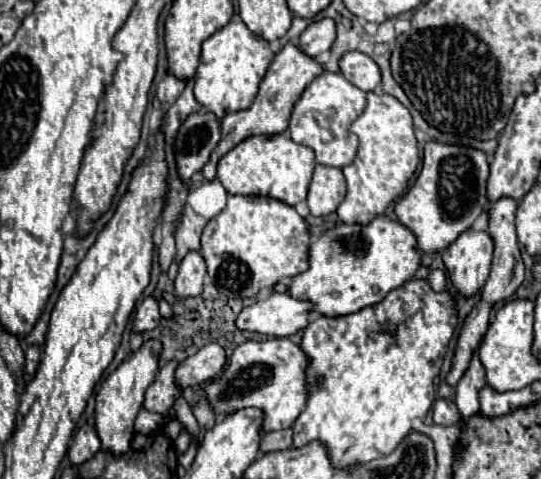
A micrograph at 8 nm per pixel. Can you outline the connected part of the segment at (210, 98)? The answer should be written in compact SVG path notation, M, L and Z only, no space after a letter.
M229 21L203 41L201 63L195 77L195 99L219 119L223 113L247 109L257 95L259 83L267 73L273 55L275 53L271 51L269 43L263 37L251 33L243 21Z

